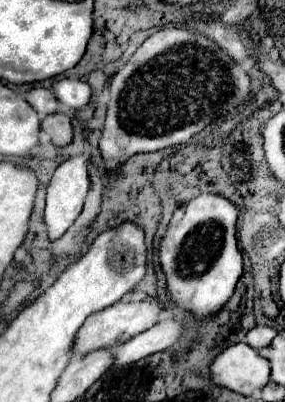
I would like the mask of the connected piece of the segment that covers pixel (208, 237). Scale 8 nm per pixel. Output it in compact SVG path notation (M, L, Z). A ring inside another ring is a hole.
M201 193L187 205L177 207L159 247L159 263L167 277L169 295L197 317L217 313L243 273L243 259L237 247L239 209L223 195Z

